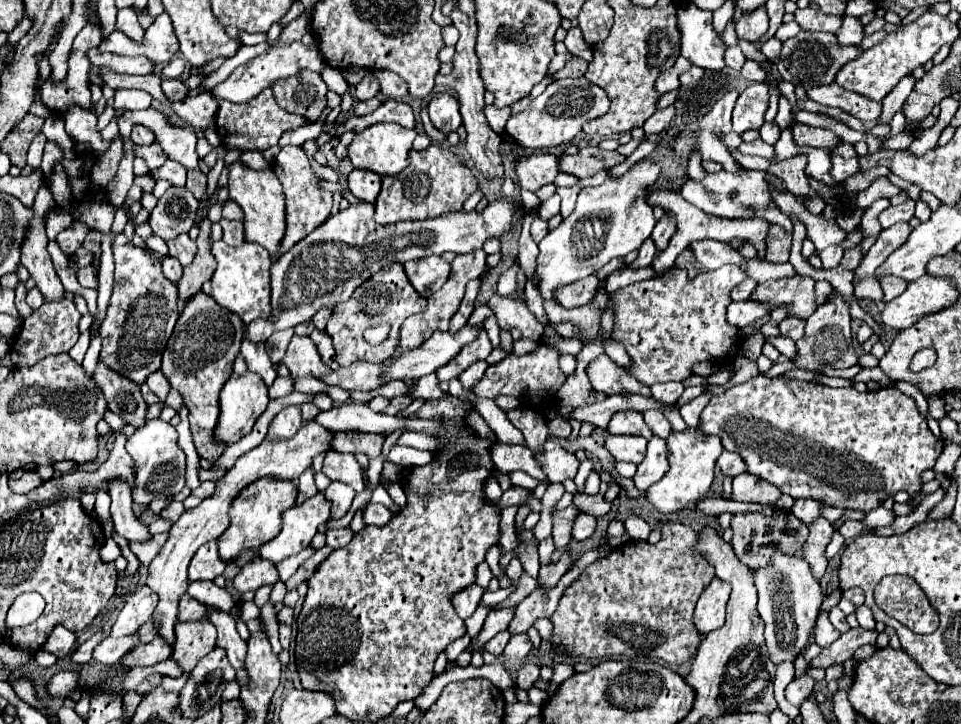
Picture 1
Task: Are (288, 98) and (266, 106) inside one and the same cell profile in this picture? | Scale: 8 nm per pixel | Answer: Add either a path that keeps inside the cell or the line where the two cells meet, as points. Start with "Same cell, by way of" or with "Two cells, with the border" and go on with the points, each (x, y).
Two cells, with the border (271, 87), (276, 103), (281, 108), (284, 108), (288, 113), (297, 113), (304, 116), (311, 122)

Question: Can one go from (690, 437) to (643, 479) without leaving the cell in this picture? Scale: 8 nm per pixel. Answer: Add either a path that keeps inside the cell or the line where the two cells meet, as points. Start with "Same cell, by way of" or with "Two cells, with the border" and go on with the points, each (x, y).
Two cells, with the border (647, 492), (653, 484), (656, 484), (656, 481), (660, 481), (668, 472), (669, 453), (666, 440)

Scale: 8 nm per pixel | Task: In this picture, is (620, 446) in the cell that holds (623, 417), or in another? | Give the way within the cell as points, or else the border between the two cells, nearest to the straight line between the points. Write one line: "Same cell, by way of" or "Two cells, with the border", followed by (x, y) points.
Two cells, with the border (610, 434), (612, 434), (613, 436), (642, 436), (648, 440)

